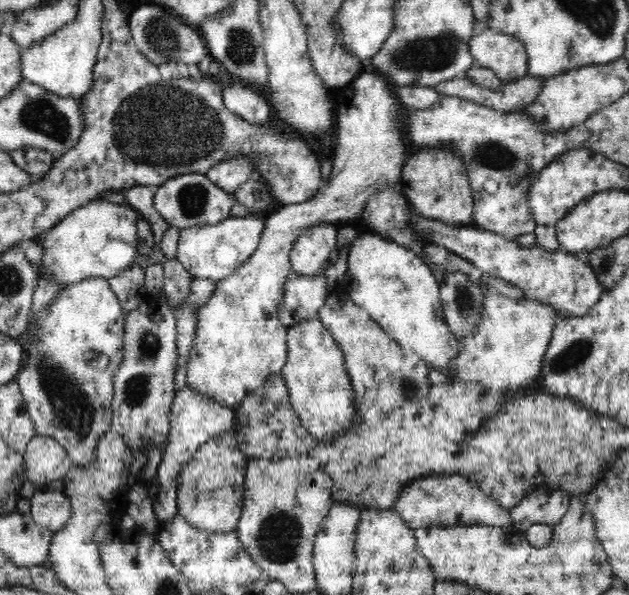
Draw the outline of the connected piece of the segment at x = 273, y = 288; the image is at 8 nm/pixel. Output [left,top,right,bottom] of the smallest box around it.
[187,67,410,409]

